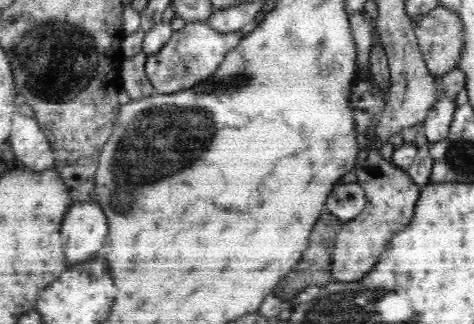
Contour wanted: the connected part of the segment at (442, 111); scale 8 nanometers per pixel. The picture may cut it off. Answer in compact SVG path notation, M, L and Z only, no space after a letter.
M440 93L438 103L432 107L428 117L422 122L428 143L440 141L448 135L450 123L457 111L455 99Z

